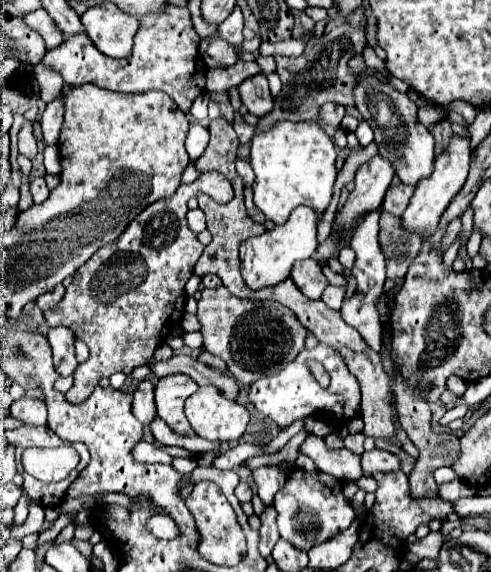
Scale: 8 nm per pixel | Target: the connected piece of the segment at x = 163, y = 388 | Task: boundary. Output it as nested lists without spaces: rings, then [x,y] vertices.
[[[182,373],[162,377],[156,385],[156,401],[158,401],[158,417],[168,423],[168,427],[184,437],[196,435],[194,429],[190,429],[190,423],[184,415],[184,401],[198,391],[198,383],[192,381],[192,377],[186,377]]]

